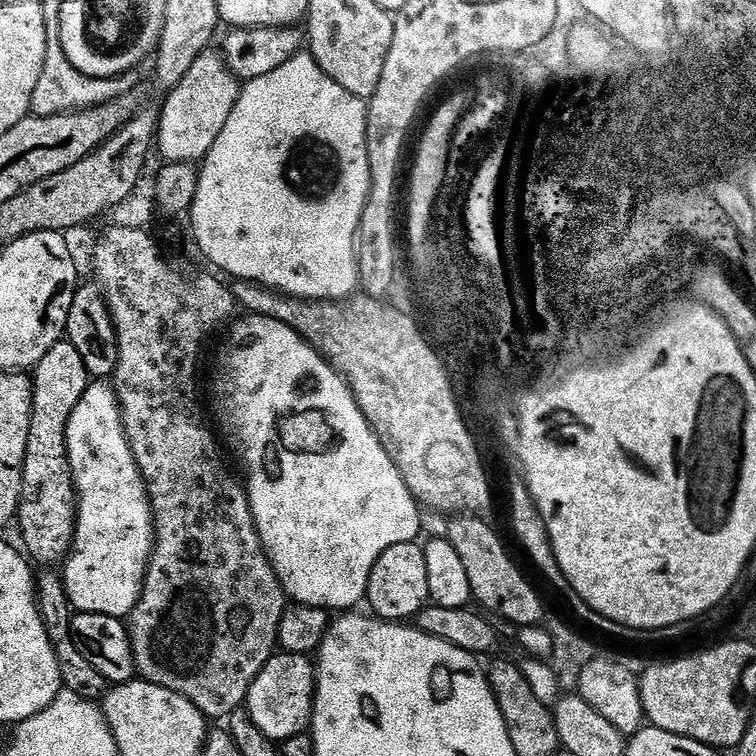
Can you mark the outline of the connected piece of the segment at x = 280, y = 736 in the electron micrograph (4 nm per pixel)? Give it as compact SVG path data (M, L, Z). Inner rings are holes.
M278 652L268 660L248 688L246 711L266 738L283 742L309 731L315 699L315 663L307 655Z

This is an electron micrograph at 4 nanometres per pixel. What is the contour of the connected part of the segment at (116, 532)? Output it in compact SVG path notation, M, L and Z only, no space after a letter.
M92 394L80 399L72 416L74 422L84 422L84 438L82 442L67 443L68 466L74 478L106 480L106 496L98 492L96 482L86 484L78 493L76 527L88 528L88 594L76 594L76 598L86 598L86 606L98 606L98 614L128 618L144 591L144 575L152 558L152 506L132 447L128 445L128 435L114 428L112 418L119 418L121 414L112 410L113 402L104 400L108 410L104 408L100 412L98 404L92 404Z

